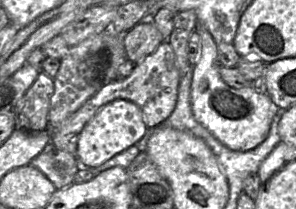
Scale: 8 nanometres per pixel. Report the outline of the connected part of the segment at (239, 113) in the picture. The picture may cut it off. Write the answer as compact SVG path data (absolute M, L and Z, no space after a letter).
M198 19L195 31L201 38L201 54L193 66L191 83L191 108L194 118L231 150L252 150L267 138L273 118L280 108L267 93L249 87L229 87L219 74L217 44L212 35L198 23Z

